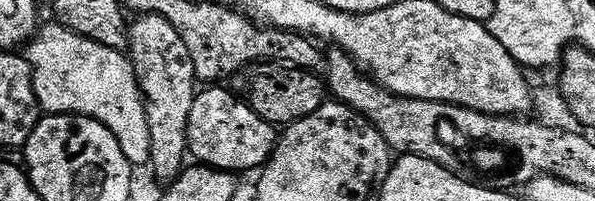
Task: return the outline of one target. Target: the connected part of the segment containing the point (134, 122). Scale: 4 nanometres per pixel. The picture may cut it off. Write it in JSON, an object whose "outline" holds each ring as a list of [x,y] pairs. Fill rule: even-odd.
{"outline":[[[50,24],[33,37],[25,51],[26,59],[31,65],[34,93],[40,110],[47,115],[81,115],[93,118],[116,135],[121,150],[132,166],[150,162],[152,139],[149,136],[148,115],[130,58],[124,52],[83,38],[61,24]]]}

